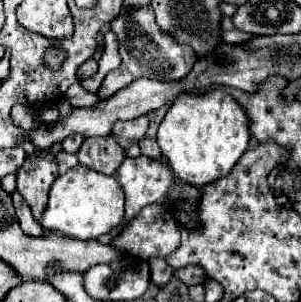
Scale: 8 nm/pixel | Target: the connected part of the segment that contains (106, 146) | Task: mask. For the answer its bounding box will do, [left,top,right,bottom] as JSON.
[77,137,127,175]

